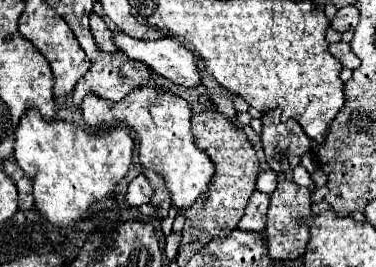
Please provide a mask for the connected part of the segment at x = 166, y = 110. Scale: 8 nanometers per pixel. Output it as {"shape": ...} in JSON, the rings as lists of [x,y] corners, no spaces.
{"shape":[[[151,87],[137,89],[119,103],[103,101],[101,97],[83,99],[83,121],[87,127],[127,127],[135,133],[135,137],[139,137],[139,161],[143,167],[153,169],[165,179],[171,207],[175,207],[177,213],[185,213],[193,207],[195,201],[205,199],[205,191],[213,177],[211,159],[193,141],[189,129],[191,115],[193,113],[187,101],[175,97],[169,91]]]}

